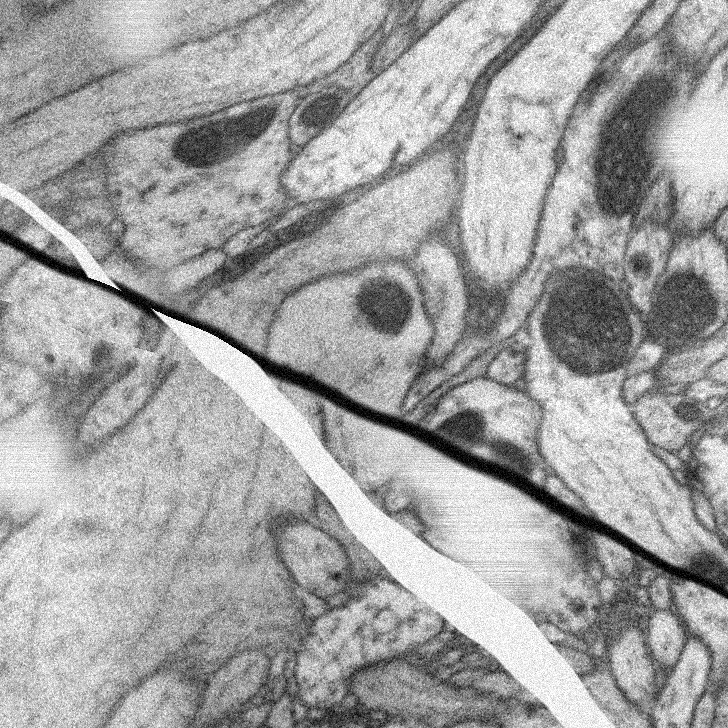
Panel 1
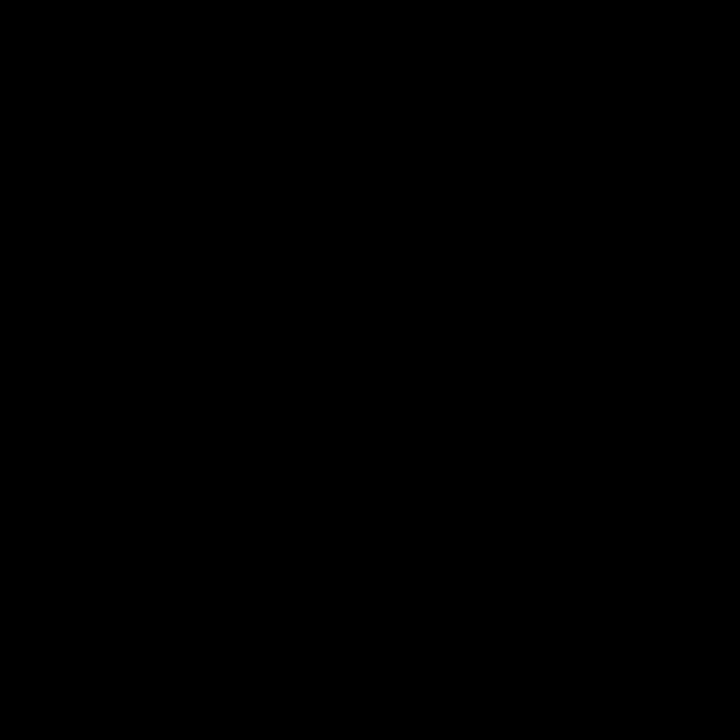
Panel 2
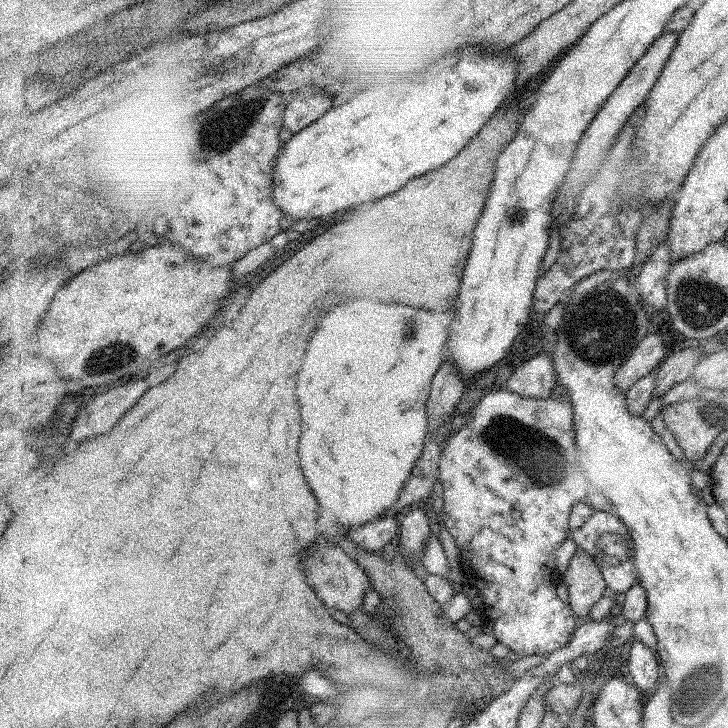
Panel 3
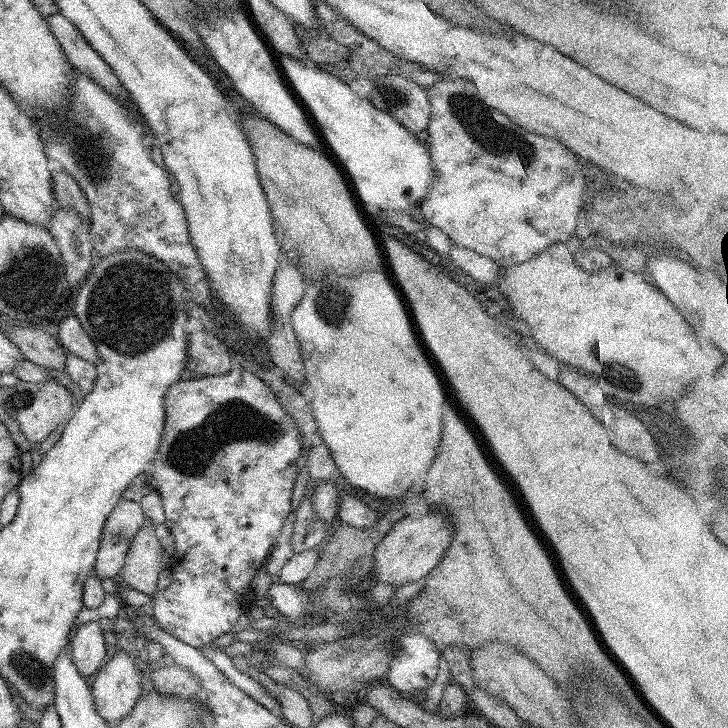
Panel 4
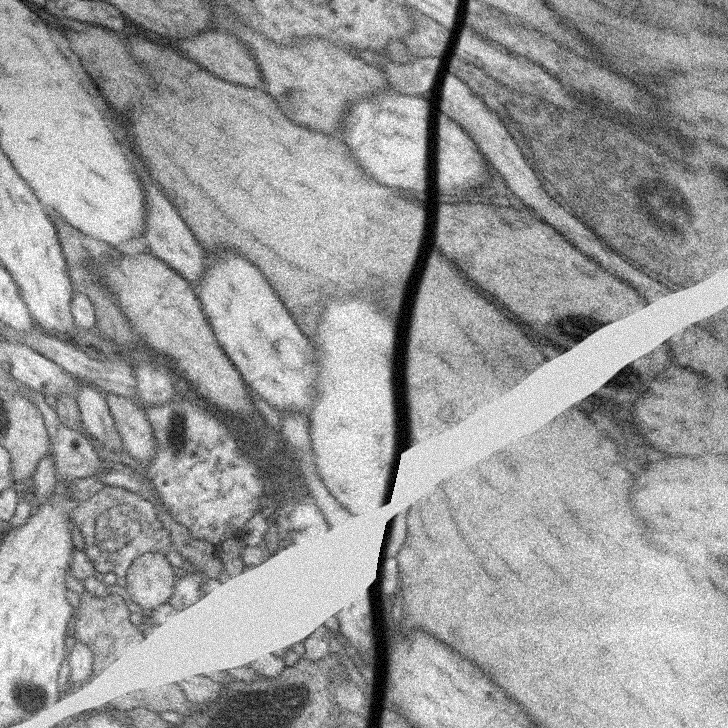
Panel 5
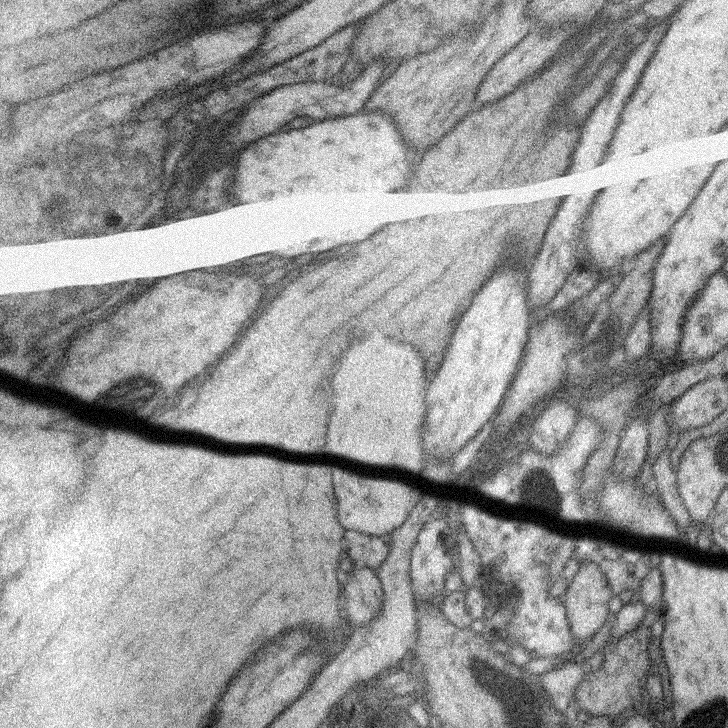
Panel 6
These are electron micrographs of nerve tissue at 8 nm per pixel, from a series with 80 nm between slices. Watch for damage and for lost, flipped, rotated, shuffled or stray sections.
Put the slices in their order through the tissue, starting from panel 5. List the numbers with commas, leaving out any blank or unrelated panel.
5, 6, 3, 4, 1

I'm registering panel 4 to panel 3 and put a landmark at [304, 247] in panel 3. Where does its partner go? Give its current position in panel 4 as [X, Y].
[405, 245]

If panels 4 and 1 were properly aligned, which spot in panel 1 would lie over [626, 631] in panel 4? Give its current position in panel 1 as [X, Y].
[92, 641]

